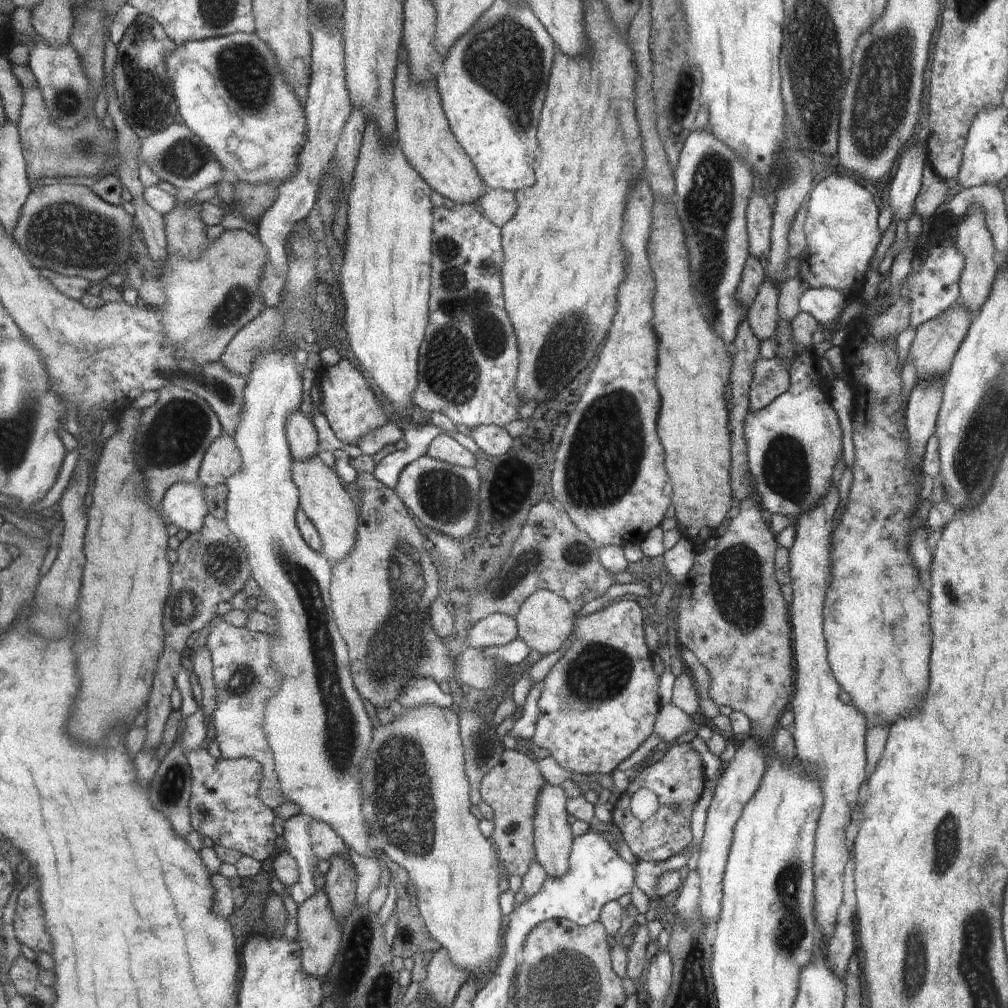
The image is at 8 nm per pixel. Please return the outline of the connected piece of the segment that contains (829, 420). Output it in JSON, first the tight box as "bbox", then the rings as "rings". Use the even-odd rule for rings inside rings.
{"bbox":[746,349,840,521],"rings":[[[807,349],[789,368],[789,382],[784,392],[776,394],[775,399],[760,410],[750,412],[746,416],[747,460],[751,476],[756,482],[756,494],[760,496],[760,504],[768,514],[784,514],[792,521],[796,520],[804,511],[811,511],[827,496],[828,484],[832,480],[832,468],[840,454],[840,426],[836,412],[826,392],[822,392],[824,378],[816,372],[812,364],[812,356]]]}

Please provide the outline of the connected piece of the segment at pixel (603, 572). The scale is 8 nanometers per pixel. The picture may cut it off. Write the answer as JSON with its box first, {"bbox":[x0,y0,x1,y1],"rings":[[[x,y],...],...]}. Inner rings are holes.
{"bbox":[471,501,614,624],"rings":[[[544,501],[535,504],[530,509],[526,524],[517,536],[511,555],[503,562],[500,572],[483,588],[478,596],[471,602],[472,624],[494,613],[507,614],[514,617],[523,606],[525,600],[534,595],[536,591],[548,589],[568,600],[575,600],[576,604],[583,604],[591,599],[600,598],[612,586],[614,580],[612,573],[604,568],[600,562],[600,552],[595,541],[572,522],[568,513],[555,501]]]}

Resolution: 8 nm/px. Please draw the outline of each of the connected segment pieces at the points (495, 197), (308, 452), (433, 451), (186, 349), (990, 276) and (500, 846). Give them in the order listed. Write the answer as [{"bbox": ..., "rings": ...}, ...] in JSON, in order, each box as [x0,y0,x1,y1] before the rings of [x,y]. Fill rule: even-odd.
[{"bbox":[479,189,517,228],"rings":[[[489,189],[479,202],[483,215],[501,228],[516,214],[517,202],[510,191]]]},{"bbox":[288,412,317,461],"rings":[[[295,412],[288,424],[291,455],[296,461],[313,457],[317,450],[317,434],[312,421],[302,412]]]},{"bbox":[426,433,475,467],"rings":[[[440,433],[429,444],[426,455],[459,467],[474,467],[475,455],[450,435]]]},{"bbox":[162,229,268,363],"rings":[[[243,229],[226,230],[200,258],[172,259],[165,277],[168,304],[162,309],[163,324],[169,341],[187,356],[198,362],[216,363],[222,360],[232,339],[263,310],[265,304],[259,295],[259,286],[267,266],[268,253],[263,241]]]},{"bbox":[958,203,1000,314],"rings":[[[972,203],[963,217],[963,222],[958,226],[958,248],[964,256],[968,256],[968,272],[964,272],[964,284],[959,284],[959,288],[964,288],[964,296],[959,296],[959,302],[964,302],[972,312],[977,314],[982,310],[982,306],[990,298],[992,288],[1000,266],[995,258],[995,243],[992,240],[990,229],[984,209],[978,203]]]},{"bbox":[479,748,544,877],"rings":[[[506,748],[503,749],[499,763],[488,771],[479,786],[482,801],[494,810],[492,822],[495,827],[491,839],[495,841],[500,858],[504,861],[506,877],[510,872],[523,877],[529,864],[536,861],[534,820],[539,796],[544,787],[544,778],[530,754],[523,750]]]}]

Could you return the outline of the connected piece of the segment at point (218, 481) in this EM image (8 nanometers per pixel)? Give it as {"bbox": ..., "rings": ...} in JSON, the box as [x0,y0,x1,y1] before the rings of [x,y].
{"bbox":[202,432,243,487],"rings":[[[226,432],[212,443],[203,462],[202,484],[215,487],[227,483],[242,467],[243,457],[233,436]]]}

